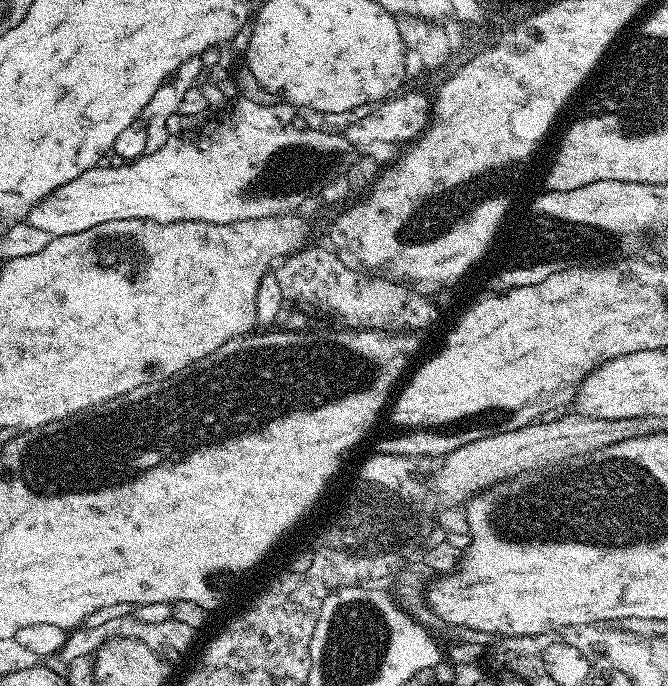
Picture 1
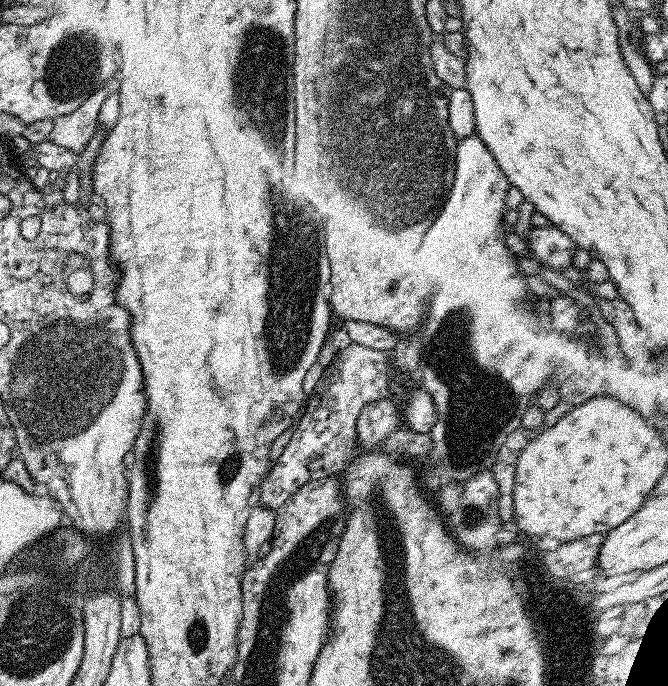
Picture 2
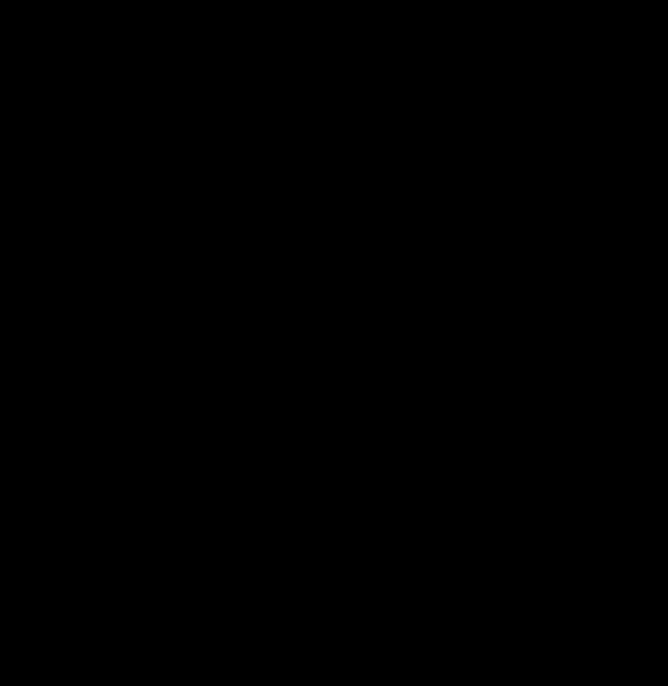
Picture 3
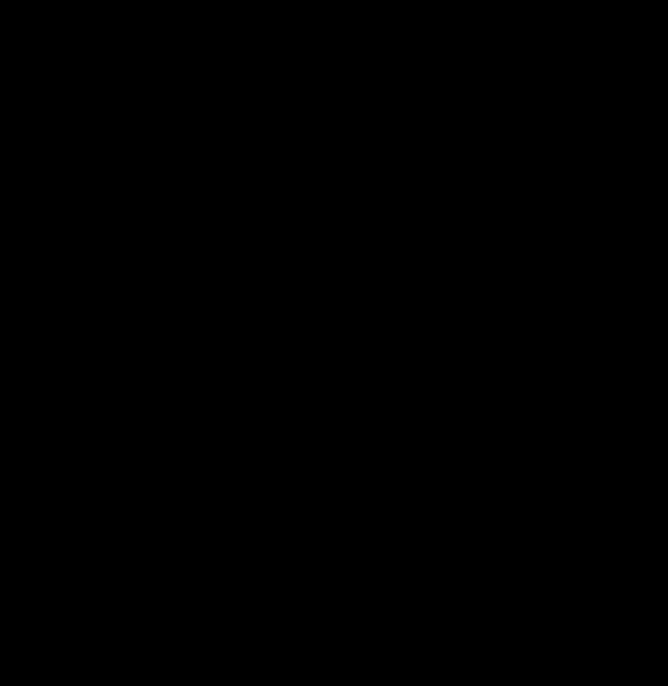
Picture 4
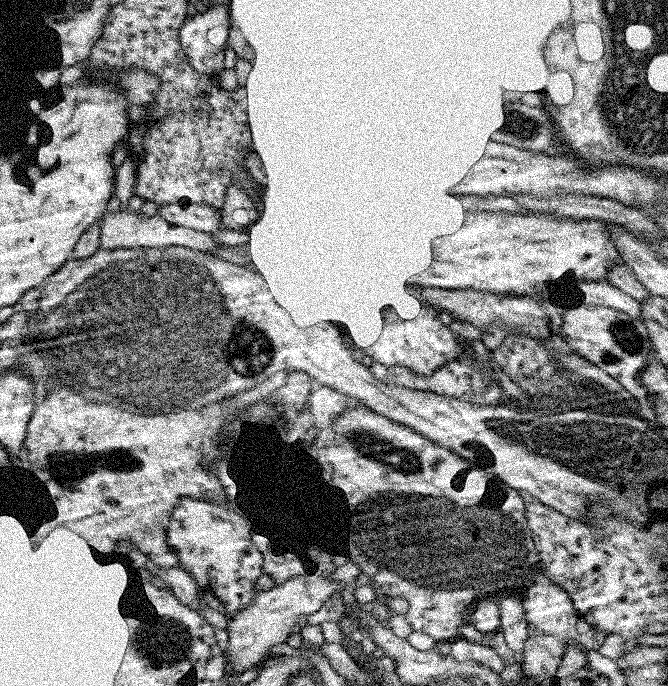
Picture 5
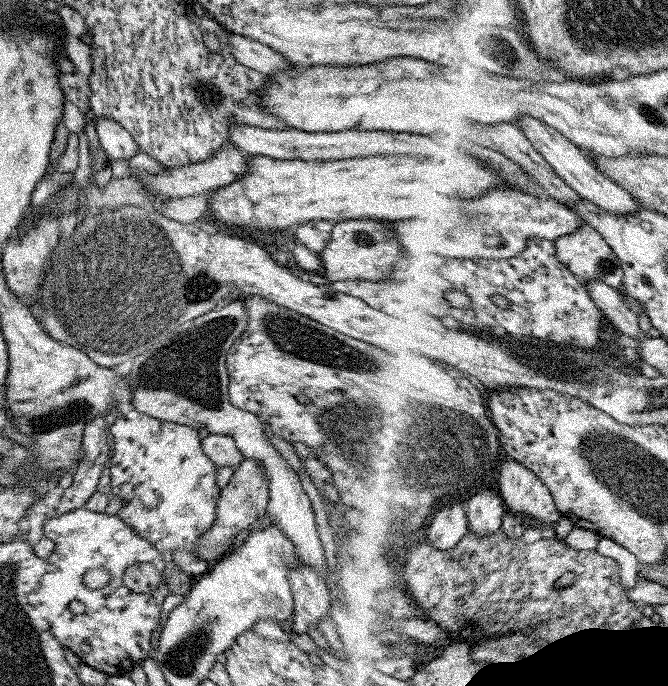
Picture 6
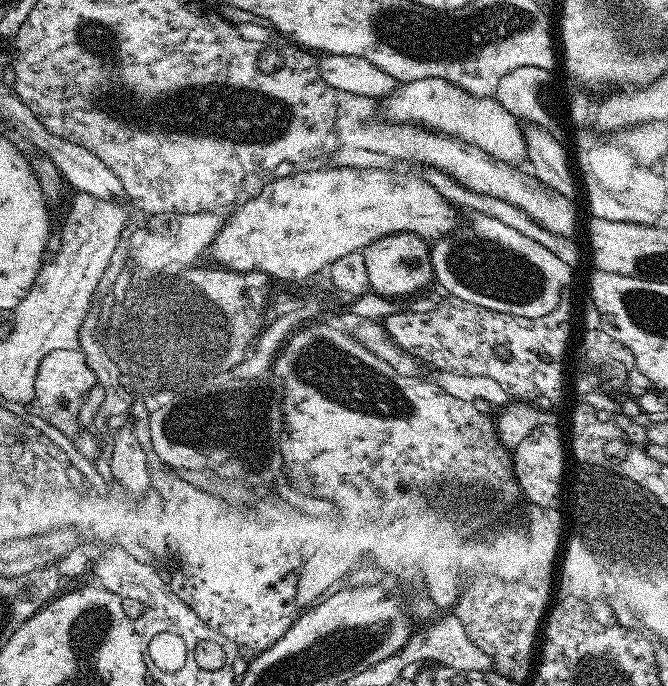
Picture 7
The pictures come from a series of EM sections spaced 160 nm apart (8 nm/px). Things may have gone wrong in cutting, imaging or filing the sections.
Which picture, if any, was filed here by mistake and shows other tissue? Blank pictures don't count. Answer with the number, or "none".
none

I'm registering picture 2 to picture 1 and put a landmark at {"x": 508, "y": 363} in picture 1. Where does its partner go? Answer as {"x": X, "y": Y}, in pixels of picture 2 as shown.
{"x": 188, "y": 556}

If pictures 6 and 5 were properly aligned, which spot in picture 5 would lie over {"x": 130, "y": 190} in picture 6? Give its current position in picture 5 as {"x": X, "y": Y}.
{"x": 174, "y": 250}

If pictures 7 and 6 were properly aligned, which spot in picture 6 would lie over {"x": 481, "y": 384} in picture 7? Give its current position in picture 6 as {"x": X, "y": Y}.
{"x": 433, "y": 327}

